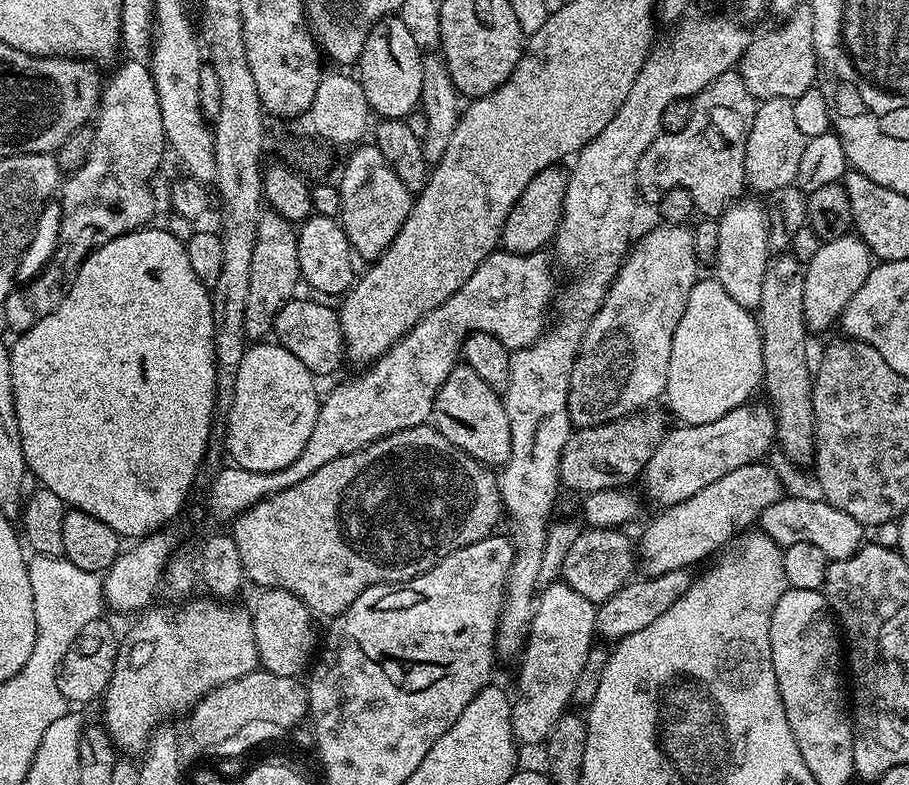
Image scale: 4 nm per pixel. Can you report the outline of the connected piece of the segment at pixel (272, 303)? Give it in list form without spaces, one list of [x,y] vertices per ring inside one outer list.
[[[268,210],[261,215],[256,224],[256,245],[254,246],[254,262],[250,262],[250,298],[246,298],[246,334],[249,341],[260,342],[267,332],[273,331],[276,316],[287,300],[297,295],[296,284],[301,283],[300,267],[298,266],[297,229],[289,220],[283,220],[276,211]]]

